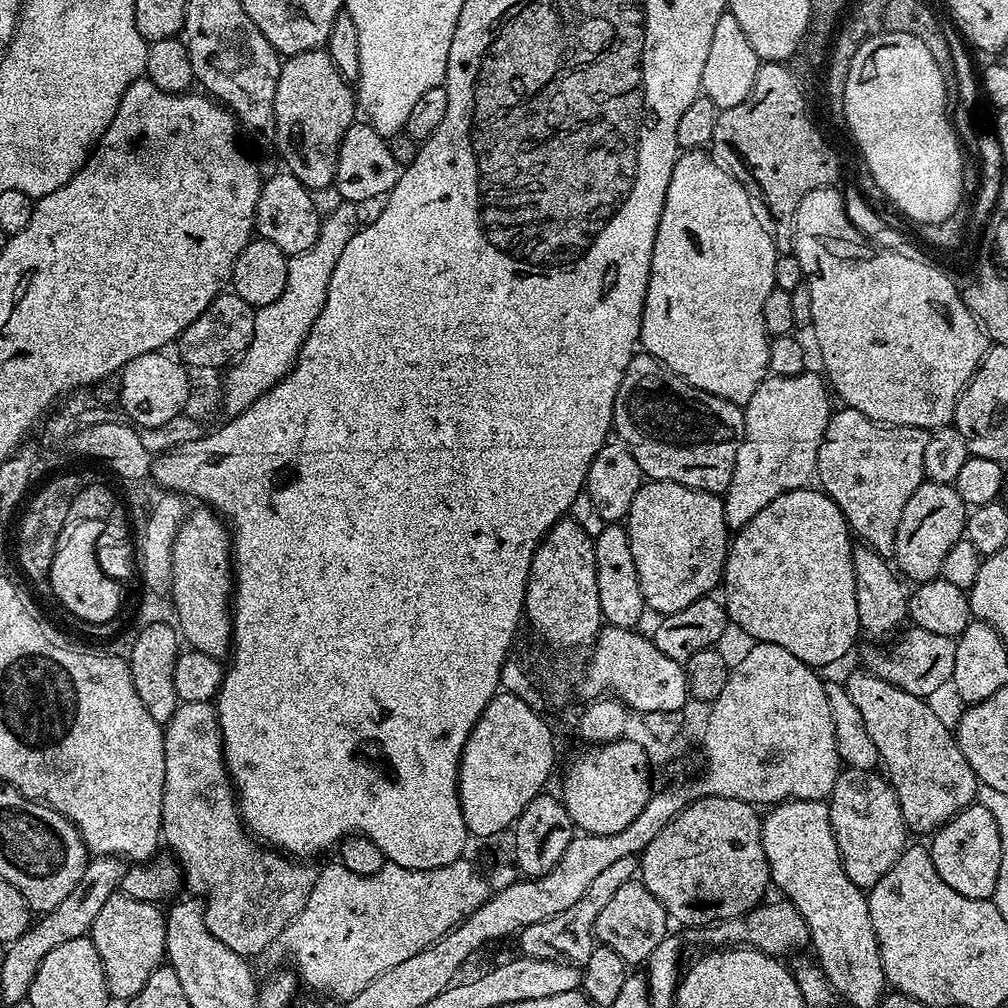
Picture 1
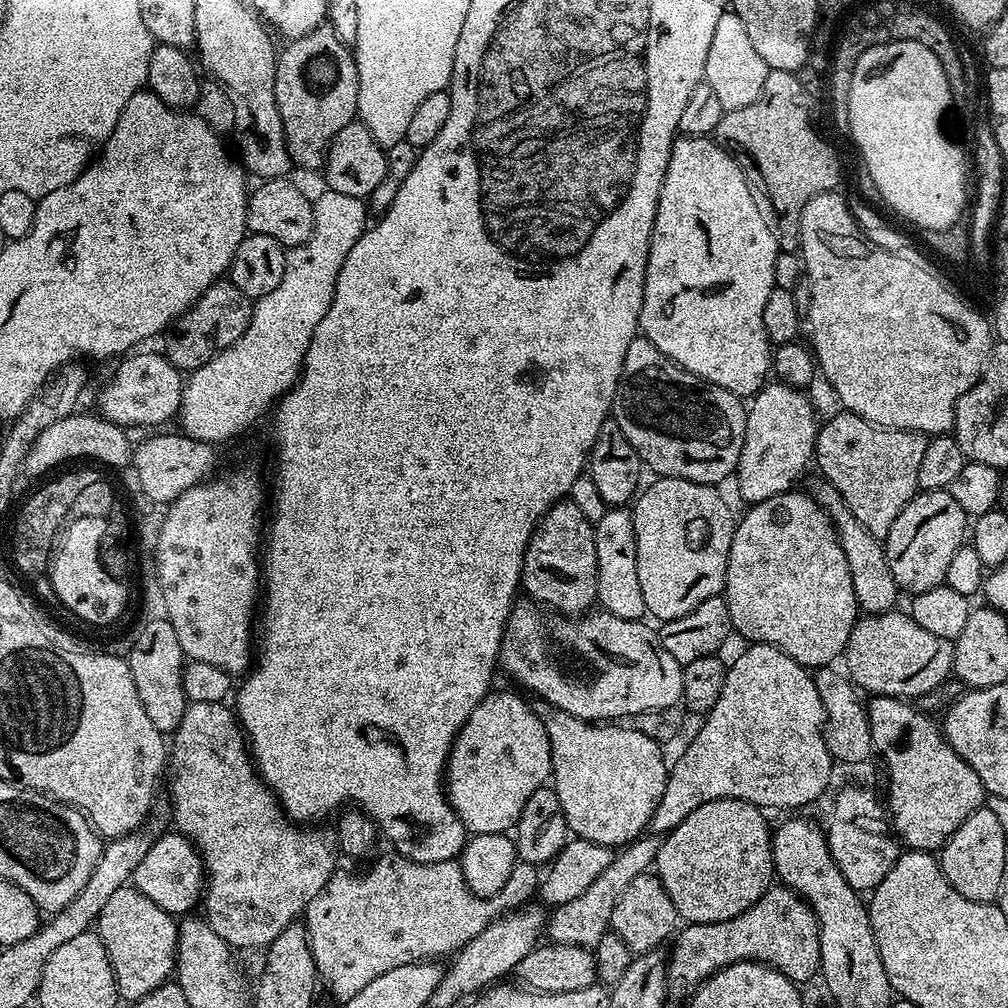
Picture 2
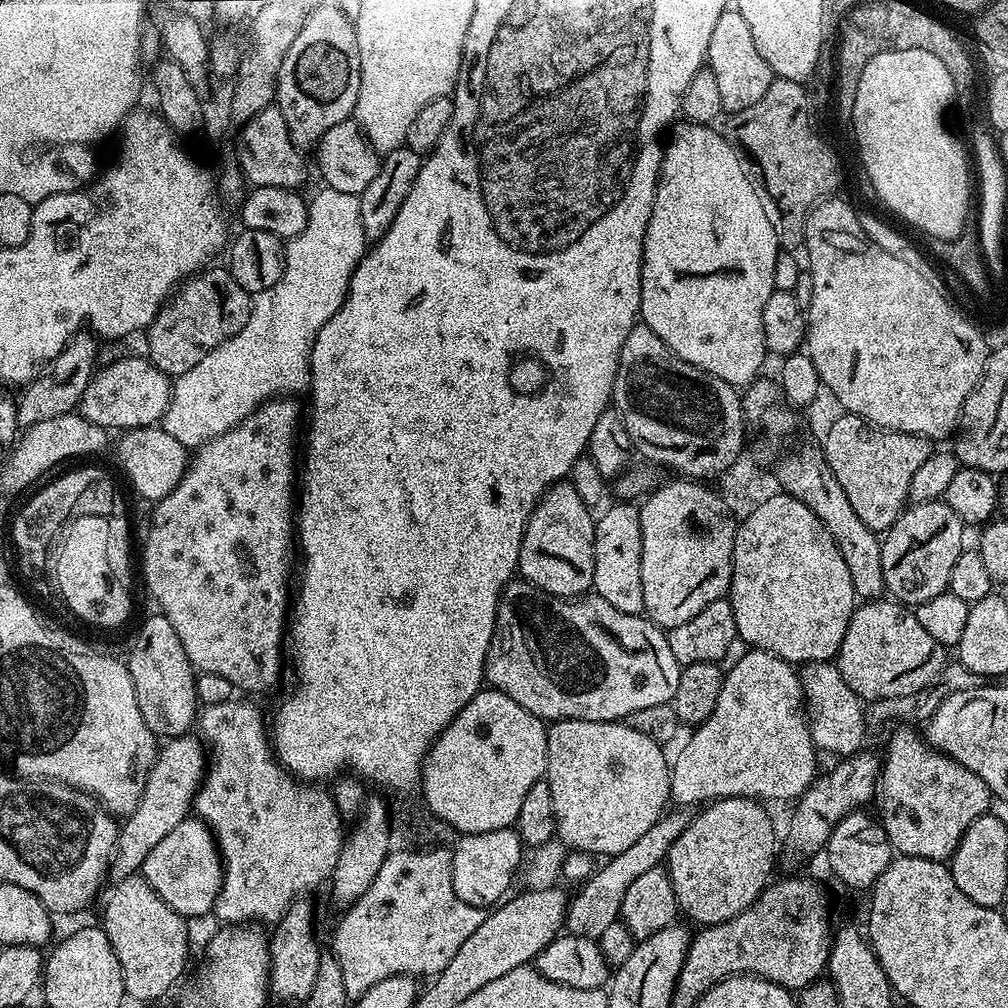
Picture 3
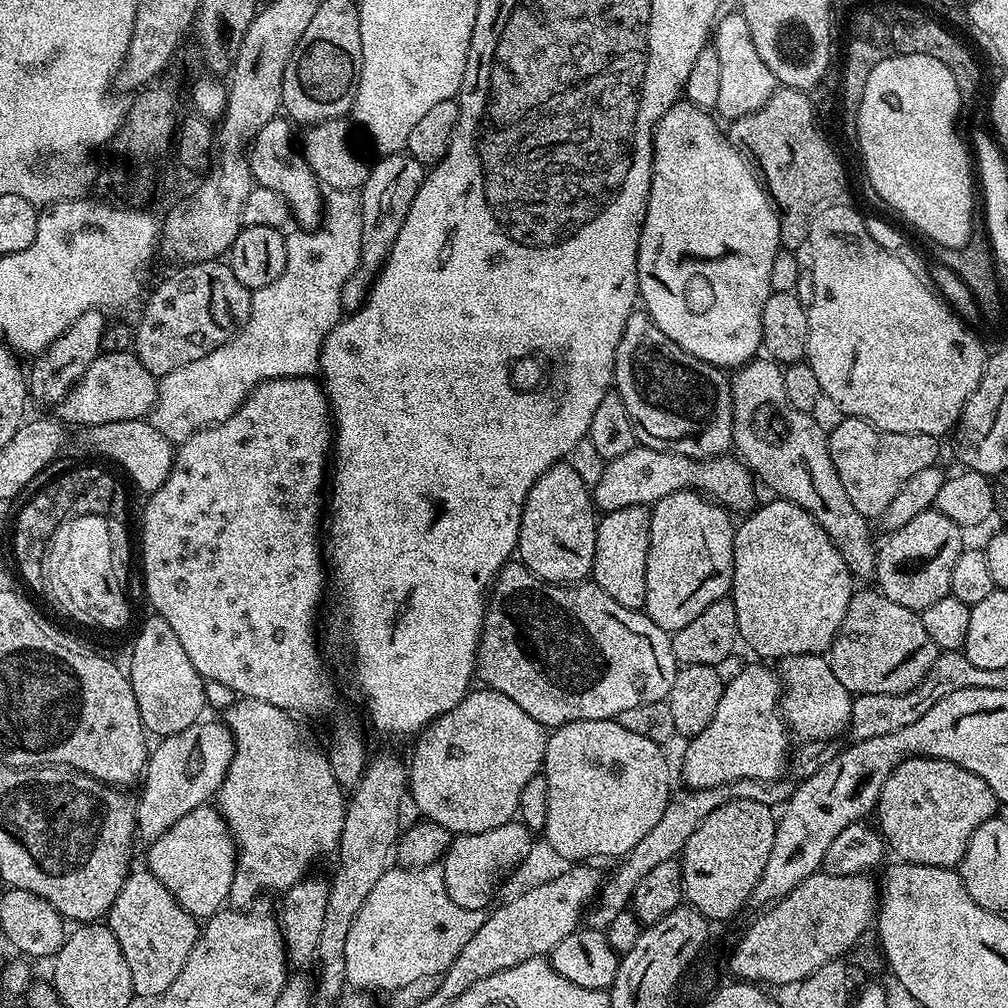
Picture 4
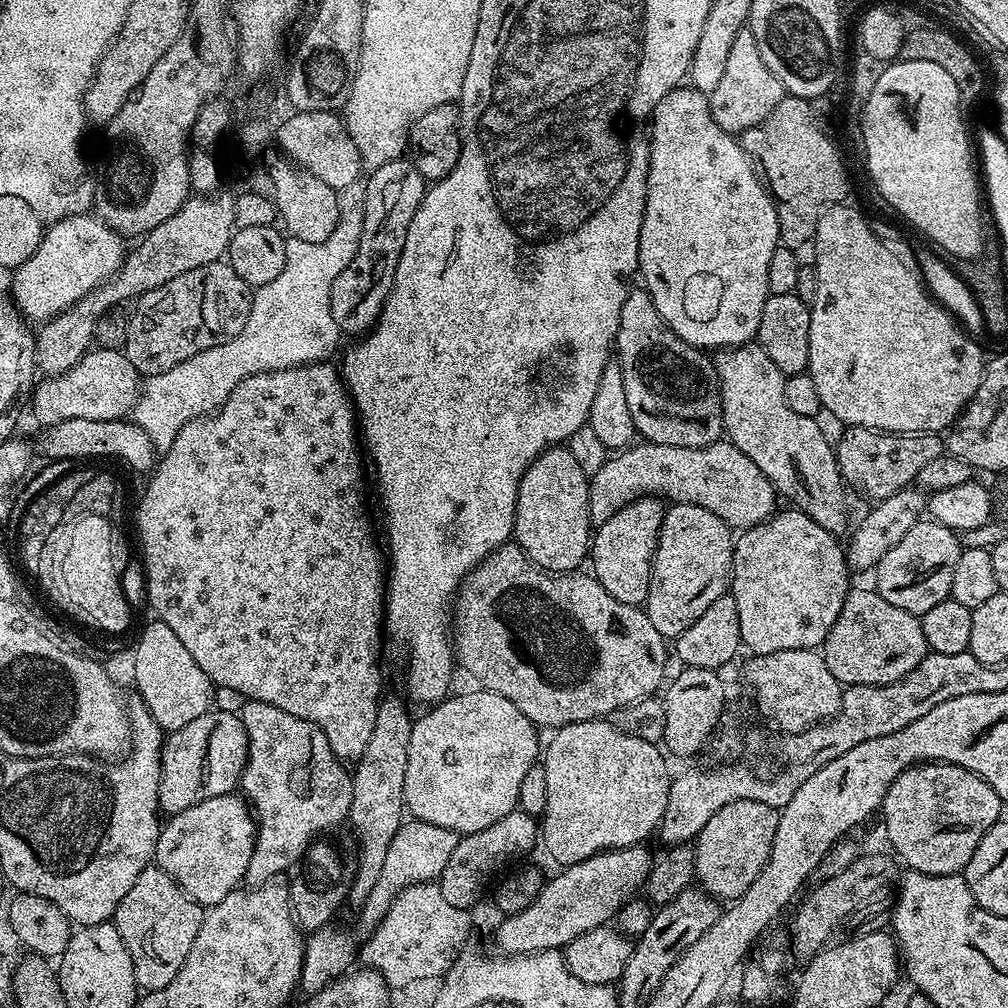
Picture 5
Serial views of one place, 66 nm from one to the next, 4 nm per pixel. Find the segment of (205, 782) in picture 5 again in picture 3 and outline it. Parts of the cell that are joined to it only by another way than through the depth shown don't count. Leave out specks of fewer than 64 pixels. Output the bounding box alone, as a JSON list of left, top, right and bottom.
[110,735,206,881]

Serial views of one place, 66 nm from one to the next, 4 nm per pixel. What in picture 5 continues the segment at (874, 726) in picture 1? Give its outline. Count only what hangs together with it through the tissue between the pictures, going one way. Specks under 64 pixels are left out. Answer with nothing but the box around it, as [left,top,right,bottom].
[882,762,1002,876]

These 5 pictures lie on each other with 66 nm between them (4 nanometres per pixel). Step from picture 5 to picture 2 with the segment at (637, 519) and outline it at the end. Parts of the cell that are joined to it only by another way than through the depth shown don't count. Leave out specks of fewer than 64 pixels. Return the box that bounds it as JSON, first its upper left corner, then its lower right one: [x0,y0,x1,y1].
[594,506,646,620]

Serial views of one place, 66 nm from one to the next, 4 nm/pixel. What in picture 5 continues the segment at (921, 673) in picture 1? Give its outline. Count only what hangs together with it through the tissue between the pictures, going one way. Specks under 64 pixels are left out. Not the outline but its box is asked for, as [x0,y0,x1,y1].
[822,587,930,686]

